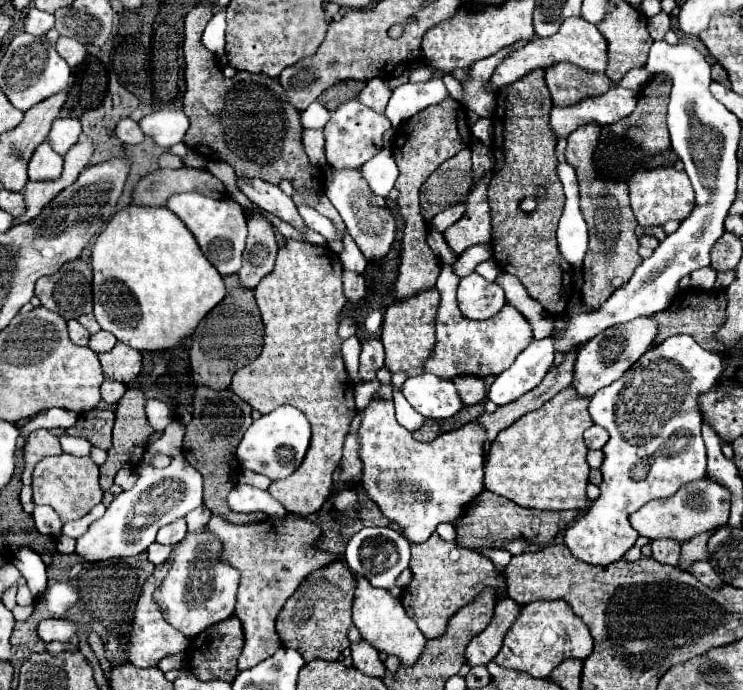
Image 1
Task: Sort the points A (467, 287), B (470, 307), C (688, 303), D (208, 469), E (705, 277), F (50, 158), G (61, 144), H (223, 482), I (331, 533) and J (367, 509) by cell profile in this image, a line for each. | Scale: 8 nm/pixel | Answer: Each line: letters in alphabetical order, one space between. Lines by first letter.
A B
C
D H
E
F
G
I J

